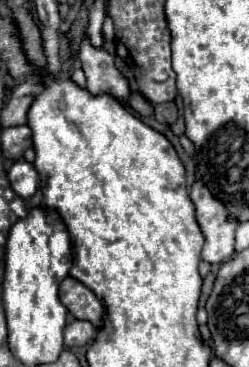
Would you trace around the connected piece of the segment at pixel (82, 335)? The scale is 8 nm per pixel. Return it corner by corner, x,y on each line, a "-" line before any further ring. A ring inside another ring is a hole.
73,320
71,324
65,326
65,332
63,332
65,346
67,348
83,346
89,340
93,340
95,334
97,334
97,330
95,330
95,326
91,322
87,322
87,320

